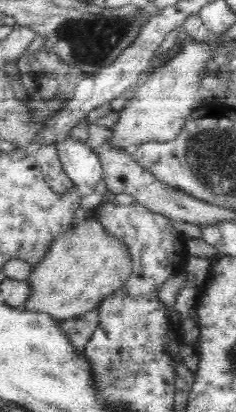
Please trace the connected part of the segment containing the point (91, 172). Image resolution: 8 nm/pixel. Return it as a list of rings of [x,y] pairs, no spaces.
[[[71,135],[54,146],[74,187],[86,196],[94,192],[96,183],[102,176],[101,161],[95,150],[83,141],[74,140]]]

